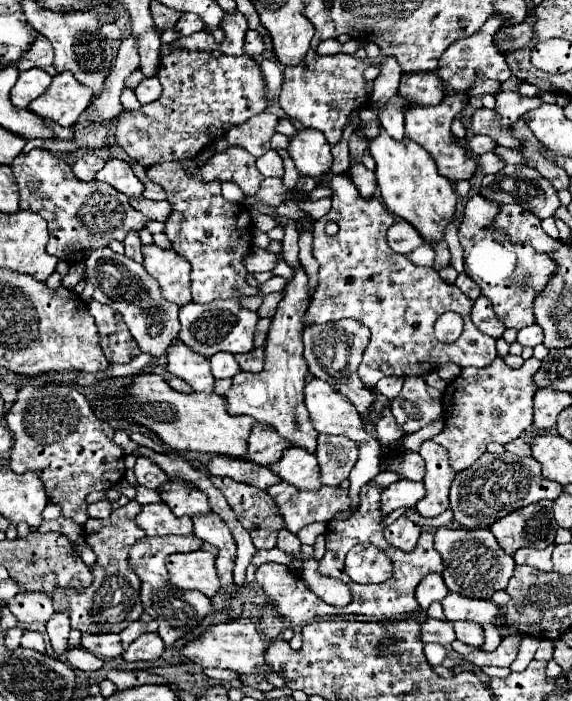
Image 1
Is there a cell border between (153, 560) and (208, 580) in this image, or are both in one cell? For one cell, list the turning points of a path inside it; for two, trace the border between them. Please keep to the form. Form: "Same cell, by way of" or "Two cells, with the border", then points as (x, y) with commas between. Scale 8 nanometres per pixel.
Two cells, with the border (188, 552), (172, 553), (165, 560), (169, 582), (183, 590), (200, 591), (200, 593), (203, 593), (211, 600)

